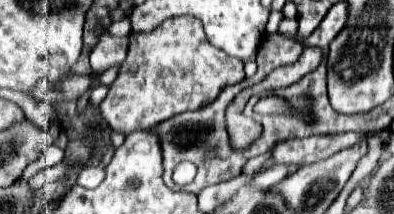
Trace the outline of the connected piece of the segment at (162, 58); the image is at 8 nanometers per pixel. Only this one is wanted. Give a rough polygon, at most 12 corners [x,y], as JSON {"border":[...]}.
{"border":[[197,18],[129,36],[99,108],[111,130],[151,130],[211,104],[243,62]]}

